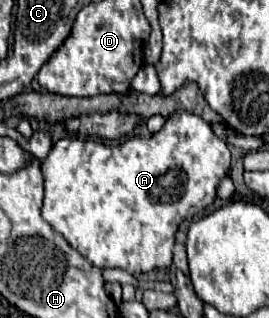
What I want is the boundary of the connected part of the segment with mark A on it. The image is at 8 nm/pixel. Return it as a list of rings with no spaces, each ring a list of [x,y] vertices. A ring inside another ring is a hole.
[[[175,111],[161,131],[149,137],[127,137],[117,145],[63,137],[43,161],[45,197],[41,215],[53,231],[63,235],[93,265],[124,269],[132,275],[147,273],[171,265],[177,227],[215,201],[217,185],[227,175],[229,165],[231,153],[227,143],[213,133],[207,121],[187,111]]]

